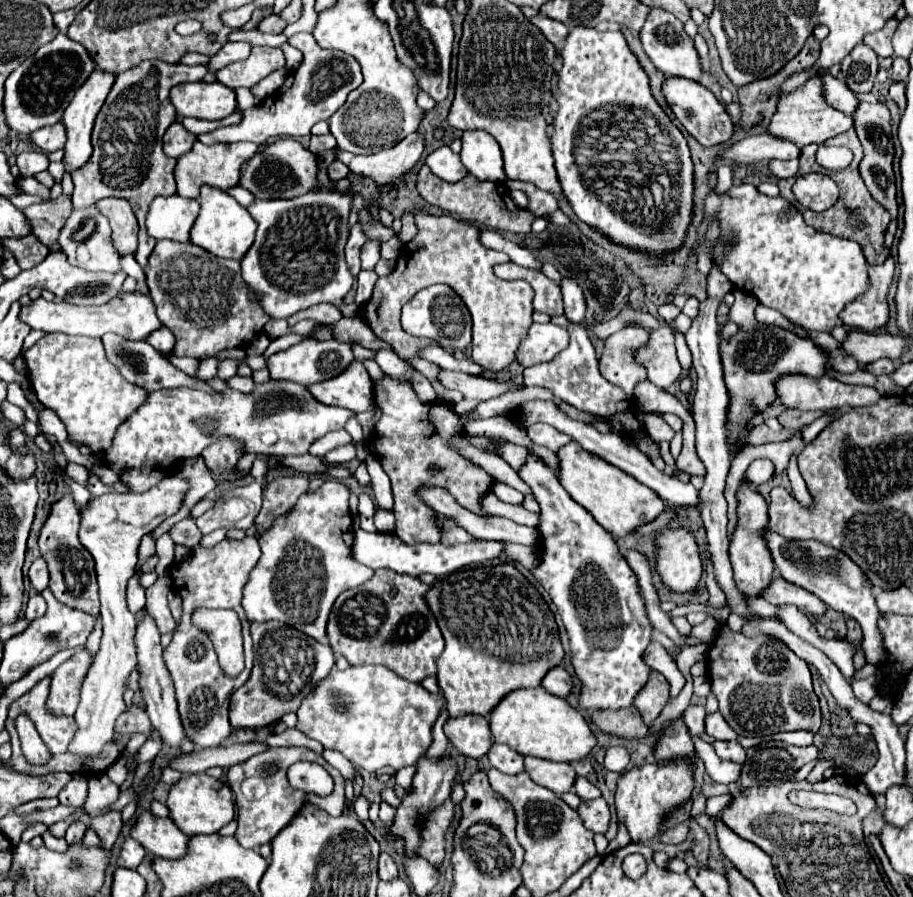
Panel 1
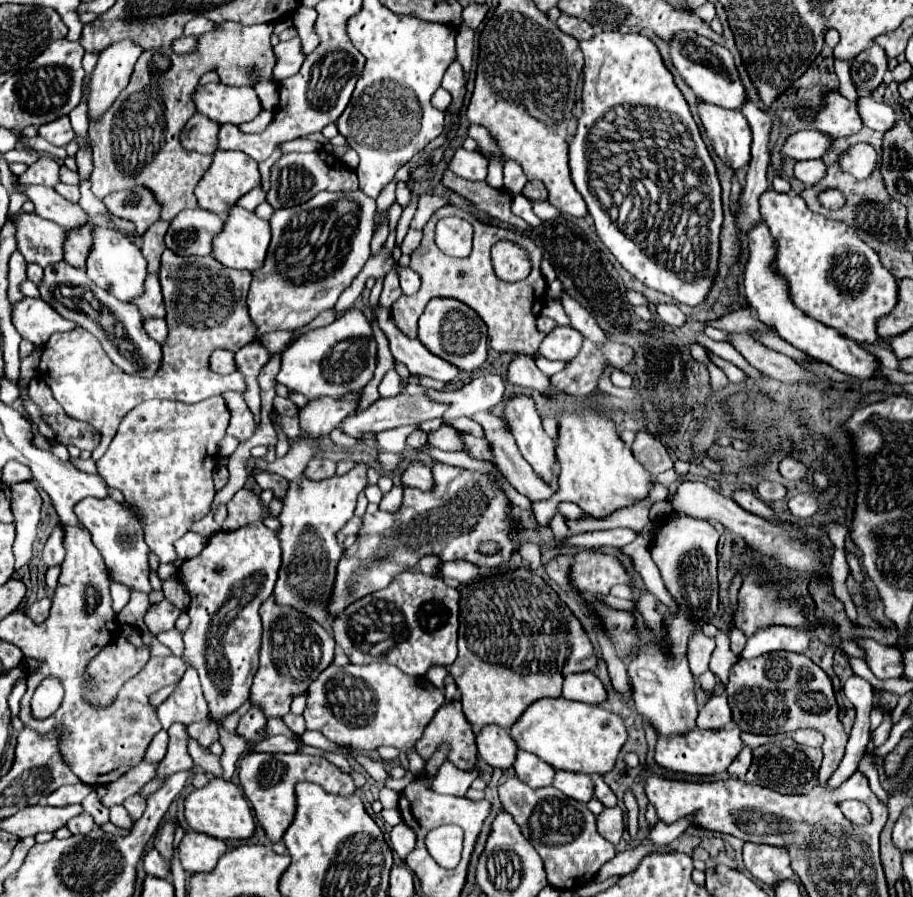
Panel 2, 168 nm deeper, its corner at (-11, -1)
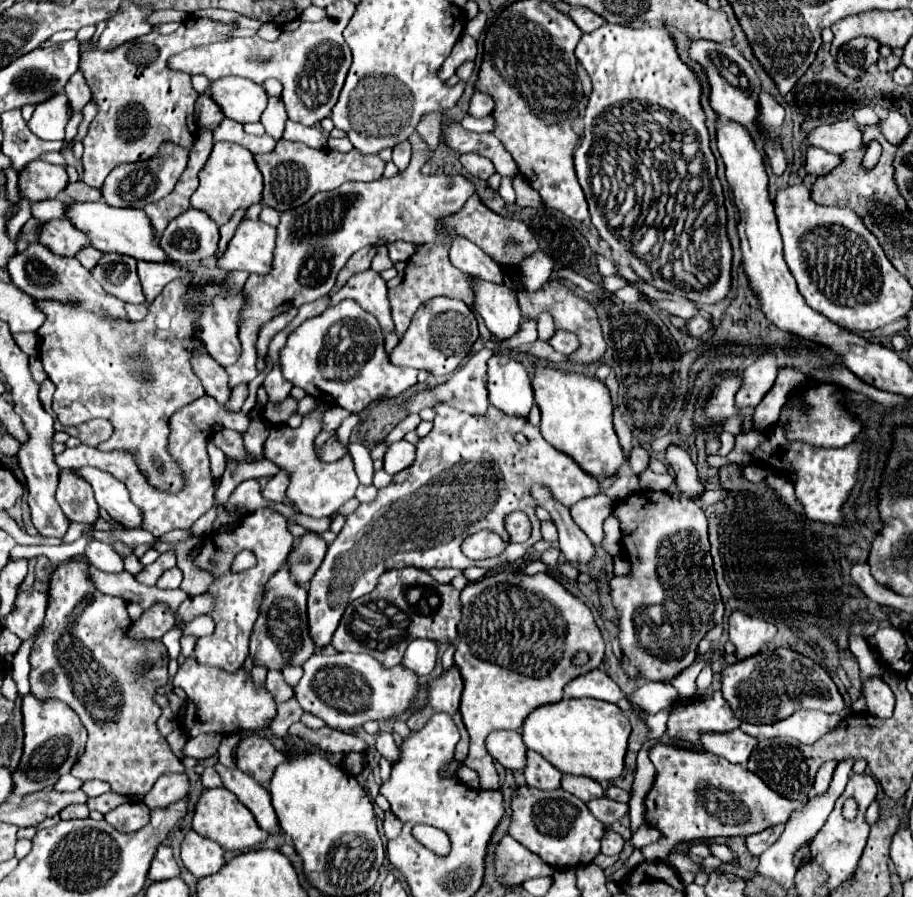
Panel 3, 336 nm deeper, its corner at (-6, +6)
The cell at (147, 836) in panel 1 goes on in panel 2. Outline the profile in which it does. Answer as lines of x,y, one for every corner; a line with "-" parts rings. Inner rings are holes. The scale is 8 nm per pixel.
187,831
179,843
179,859
187,873
211,871
225,853
227,843
197,831

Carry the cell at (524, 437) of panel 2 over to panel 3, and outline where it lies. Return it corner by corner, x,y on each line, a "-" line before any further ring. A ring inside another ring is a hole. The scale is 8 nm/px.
494,354
488,360
488,392
490,404
512,416
526,418
534,406
526,368
506,354

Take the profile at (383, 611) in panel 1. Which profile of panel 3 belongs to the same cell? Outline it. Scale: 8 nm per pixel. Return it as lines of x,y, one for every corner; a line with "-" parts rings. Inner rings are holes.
408,566
384,572
368,600
352,602
346,608
332,638
332,646
338,652
370,654
382,666
392,668
400,664
410,640
428,638
436,642
454,642
458,636
456,626
462,616
460,592
450,584
438,584
426,570

